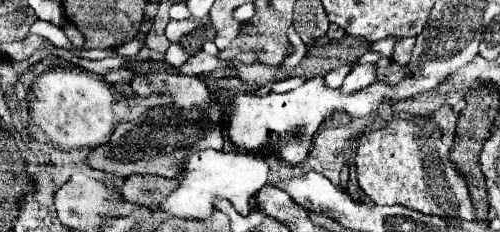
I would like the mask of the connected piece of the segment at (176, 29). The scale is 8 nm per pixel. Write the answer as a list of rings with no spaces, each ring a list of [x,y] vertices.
[[[206,16],[204,20],[200,20],[200,22],[190,22],[190,20],[182,20],[182,22],[170,22],[168,26],[166,26],[166,38],[170,40],[170,42],[180,42],[180,38],[182,36],[186,36],[186,34],[190,34],[192,30],[196,30],[198,26],[202,26],[202,24],[208,24],[210,22],[210,18]]]

